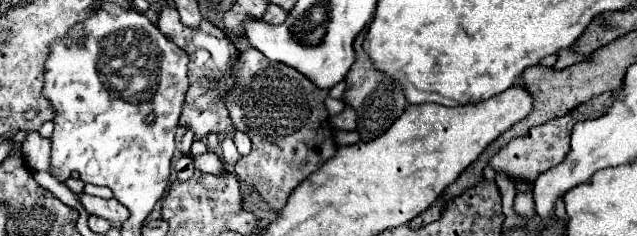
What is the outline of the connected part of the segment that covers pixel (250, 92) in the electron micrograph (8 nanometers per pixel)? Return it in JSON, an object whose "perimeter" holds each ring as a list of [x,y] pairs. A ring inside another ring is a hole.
{"perimeter":[[[254,47],[238,55],[238,61],[232,65],[232,75],[234,87],[226,93],[224,105],[236,129],[252,139],[252,151],[240,157],[234,173],[280,213],[292,189],[336,153],[328,111],[324,107],[328,91],[318,89],[296,69],[268,61]]]}

